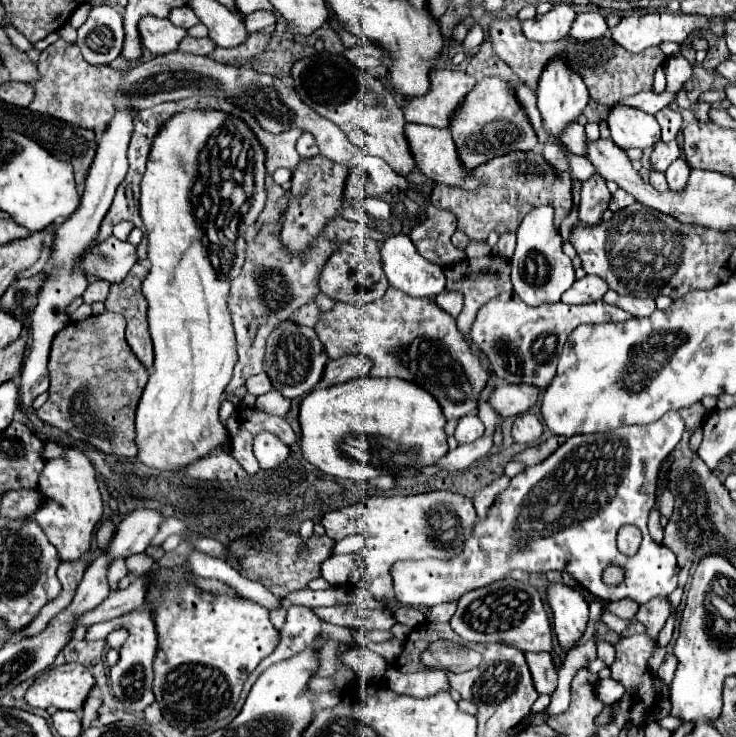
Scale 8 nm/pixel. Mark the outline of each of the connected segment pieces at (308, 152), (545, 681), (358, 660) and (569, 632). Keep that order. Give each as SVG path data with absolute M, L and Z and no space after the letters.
M303 132L301 138L297 140L297 152L301 158L313 158L317 152L317 144L315 144L315 138L311 136L311 132Z
M527 652L525 656L527 656L531 676L533 676L535 690L539 694L553 694L555 688L557 688L557 668L553 664L551 654L547 654L547 652L541 652L541 654Z
M349 648L343 654L343 664L351 666L357 676L375 682L379 682L387 670L385 660L367 648Z
M549 582L547 586L547 600L553 610L553 628L559 646L569 652L585 634L589 620L587 600L577 590L555 582Z

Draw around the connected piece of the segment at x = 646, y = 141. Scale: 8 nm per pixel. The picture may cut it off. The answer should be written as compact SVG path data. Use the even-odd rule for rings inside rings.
M615 108L607 116L613 142L623 148L649 148L661 140L661 126L655 116L637 108Z

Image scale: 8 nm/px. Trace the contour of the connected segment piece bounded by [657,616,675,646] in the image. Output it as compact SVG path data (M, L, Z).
M671 616L671 618L667 620L667 624L663 626L663 630L659 632L659 636L657 636L659 646L669 646L669 642L671 642L671 638L673 638L673 624L675 624L675 616Z

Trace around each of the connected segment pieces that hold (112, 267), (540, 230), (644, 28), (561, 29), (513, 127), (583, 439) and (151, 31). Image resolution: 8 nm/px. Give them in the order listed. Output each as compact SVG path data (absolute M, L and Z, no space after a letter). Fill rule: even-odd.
M115 236L99 242L95 248L87 250L85 256L81 256L81 268L85 274L107 280L109 284L123 282L135 262L137 248L129 242L119 242Z
M549 205L534 208L521 220L517 230L517 248L511 262L511 282L517 296L529 306L556 303L561 294L575 282L571 258L563 254L563 238L554 222L554 210Z
M629 14L613 28L613 40L629 52L643 52L645 48L659 46L661 42L685 42L691 36L707 36L711 22L703 14Z
M555 4L553 10L533 20L523 22L523 34L533 42L557 42L567 38L571 24L575 22L575 10L571 4Z
M483 78L467 94L463 108L457 112L451 122L451 134L459 148L461 160L467 168L477 168L489 160L503 156L507 152L529 152L539 146L539 138L527 118L527 112L515 98L515 90L507 80L501 78Z
M667 412L661 420L647 426L623 426L611 432L587 434L567 438L549 458L535 466L527 466L521 474L511 478L509 488L503 490L487 512L487 518L479 518L471 536L463 542L463 550L451 560L417 560L417 562L397 562L391 568L395 582L395 596L407 606L435 606L459 600L463 594L503 580L513 570L545 574L549 570L569 572L587 592L603 602L615 602L631 598L637 604L645 604L655 596L669 596L677 588L677 560L675 554L651 540L647 532L647 516L655 502L655 486L661 462L673 452L683 436L685 424L679 412ZM625 524L633 524L643 532L641 550L635 556L625 556L617 550L615 536ZM607 566L623 568L623 582L617 586L607 586L601 576Z
M147 16L139 22L139 32L143 46L155 56L175 52L179 42L187 36L185 28L177 28L169 20L153 18L153 16Z

